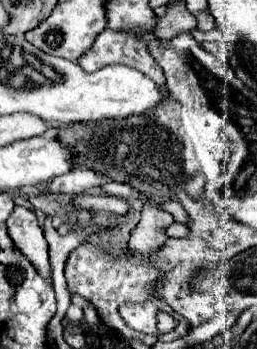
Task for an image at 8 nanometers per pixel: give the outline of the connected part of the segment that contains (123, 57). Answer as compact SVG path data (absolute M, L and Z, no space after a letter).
M105 30L99 34L95 44L79 58L79 64L87 72L95 72L107 64L127 64L145 76L151 76L159 86L165 86L163 70L157 68L155 60L147 52L145 42L141 42L133 32L113 32Z

